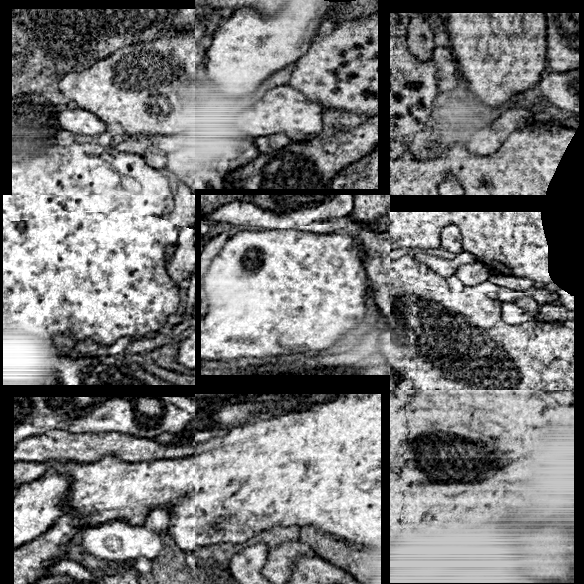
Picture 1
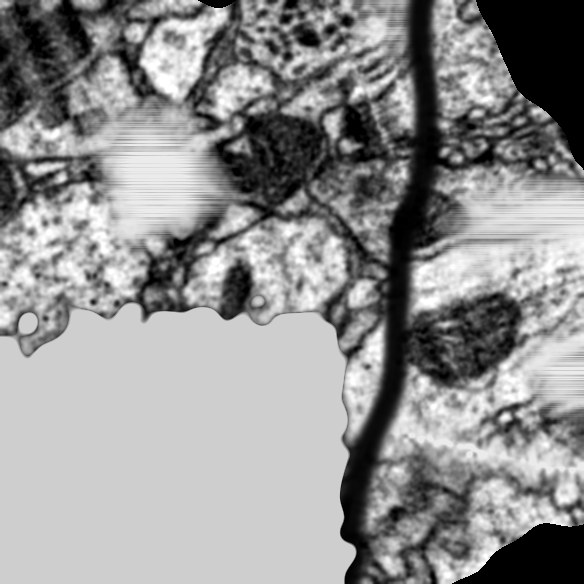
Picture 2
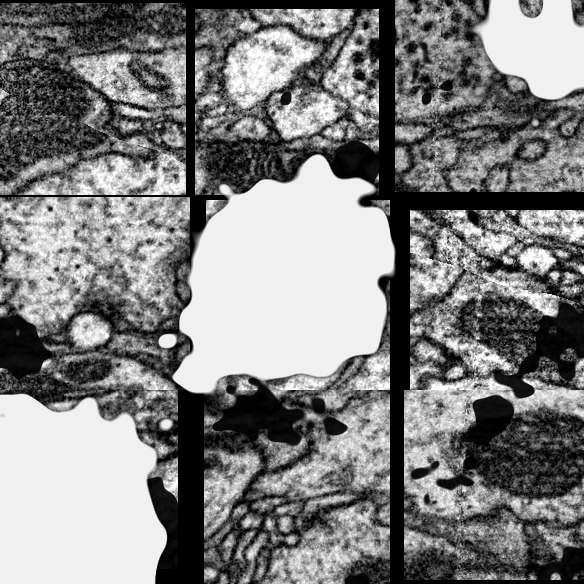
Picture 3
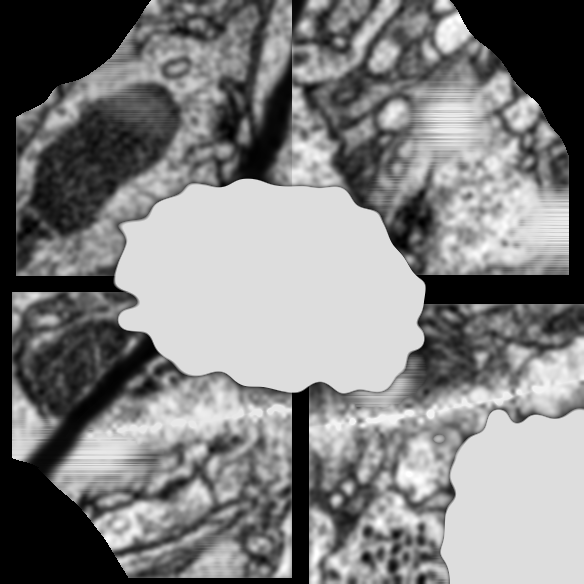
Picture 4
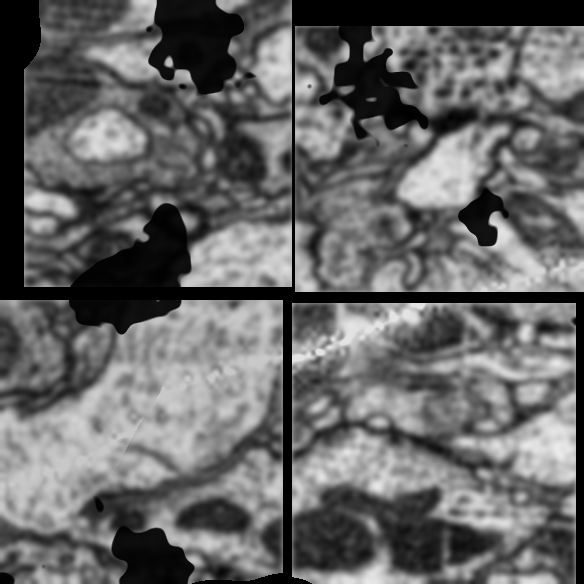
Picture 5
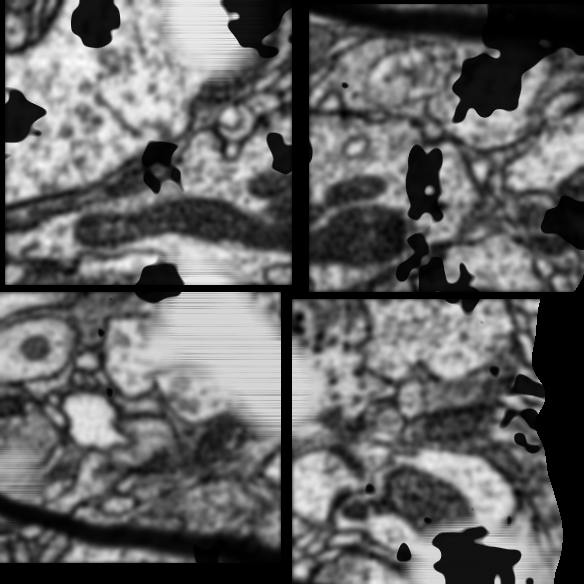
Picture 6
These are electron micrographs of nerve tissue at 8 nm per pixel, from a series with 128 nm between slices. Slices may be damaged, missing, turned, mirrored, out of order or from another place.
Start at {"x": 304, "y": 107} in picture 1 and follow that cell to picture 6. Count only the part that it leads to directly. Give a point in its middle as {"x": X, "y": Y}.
{"x": 195, "y": 394}

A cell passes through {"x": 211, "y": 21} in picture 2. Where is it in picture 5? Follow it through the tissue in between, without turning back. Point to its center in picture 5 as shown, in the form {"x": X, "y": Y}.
{"x": 283, "y": 58}

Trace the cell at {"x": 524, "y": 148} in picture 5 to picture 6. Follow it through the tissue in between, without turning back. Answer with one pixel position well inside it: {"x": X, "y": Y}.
{"x": 410, "y": 398}

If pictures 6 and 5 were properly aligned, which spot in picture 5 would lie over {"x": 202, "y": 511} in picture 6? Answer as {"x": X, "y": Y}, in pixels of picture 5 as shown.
{"x": 306, "y": 223}

